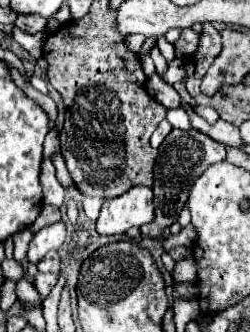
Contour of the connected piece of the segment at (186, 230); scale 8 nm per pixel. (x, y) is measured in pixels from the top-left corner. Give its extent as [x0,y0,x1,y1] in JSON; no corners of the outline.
[163,225,197,251]

